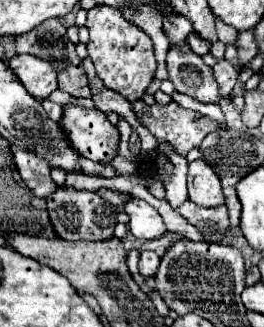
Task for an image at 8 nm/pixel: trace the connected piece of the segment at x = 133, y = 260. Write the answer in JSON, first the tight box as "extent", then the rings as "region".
{"extent":[126,249,144,285],"region":[[[130,249],[130,251],[126,253],[126,265],[128,265],[128,271],[130,271],[132,279],[134,279],[138,285],[142,285],[144,279],[138,275],[138,269],[136,269],[136,265],[138,265],[138,257],[140,257],[140,251],[138,251],[138,249]]]}

